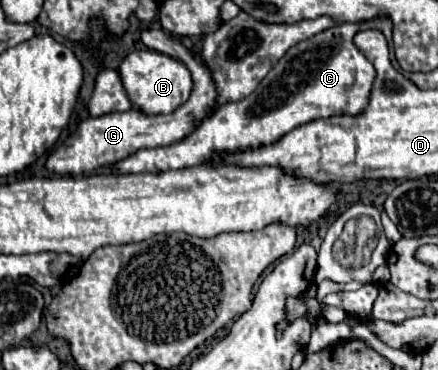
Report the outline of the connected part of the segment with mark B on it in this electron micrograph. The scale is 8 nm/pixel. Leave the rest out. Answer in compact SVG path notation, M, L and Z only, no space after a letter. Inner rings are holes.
M142 49L126 55L126 59L118 67L118 73L128 99L138 111L146 111L146 115L176 111L182 103L186 103L192 91L192 75L186 69L186 65L174 57L168 57L152 49Z

